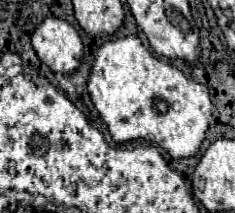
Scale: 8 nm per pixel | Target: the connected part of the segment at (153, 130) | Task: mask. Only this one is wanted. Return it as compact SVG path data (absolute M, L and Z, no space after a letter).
M124 36L104 42L94 52L94 66L88 78L88 94L98 114L106 122L110 136L114 142L130 142L144 140L148 144L164 148L172 158L188 158L194 156L204 140L210 122L210 94L206 84L196 82L180 68L172 66L168 60L154 56L138 36Z

